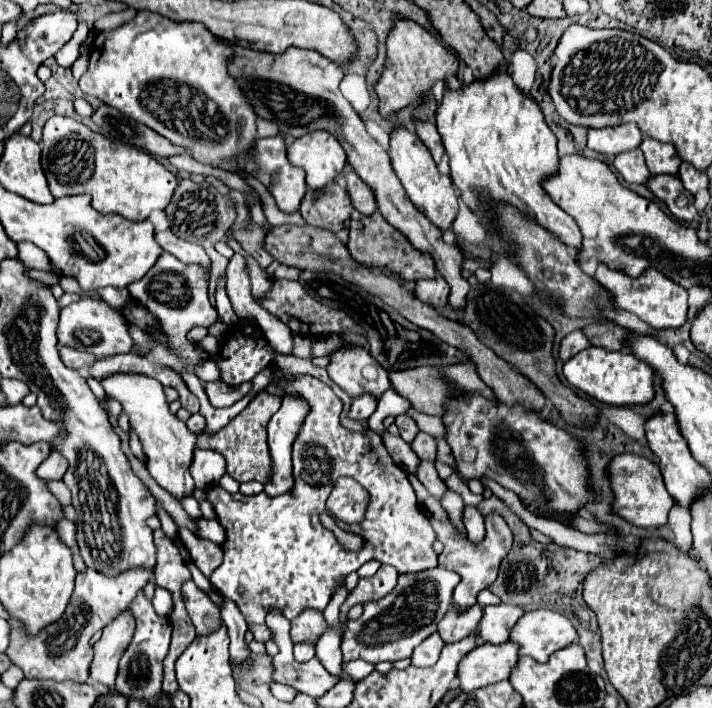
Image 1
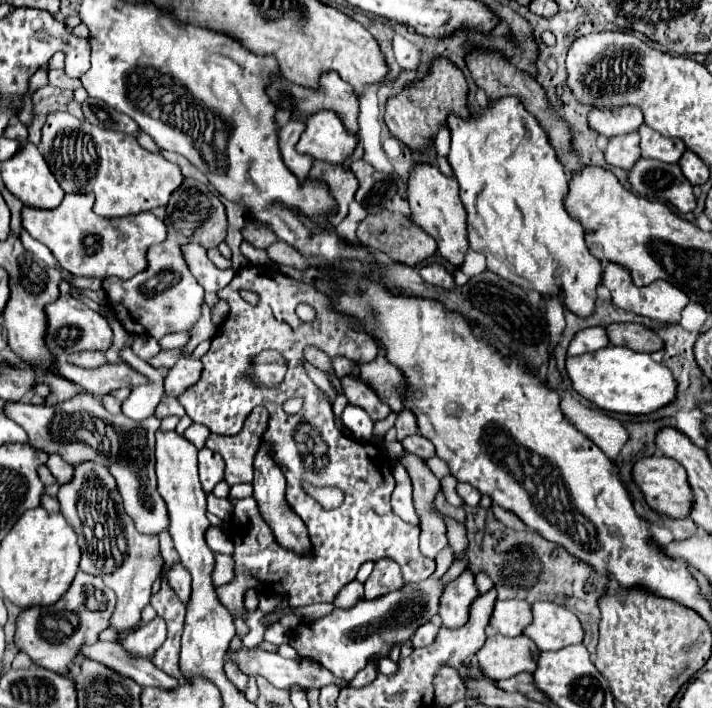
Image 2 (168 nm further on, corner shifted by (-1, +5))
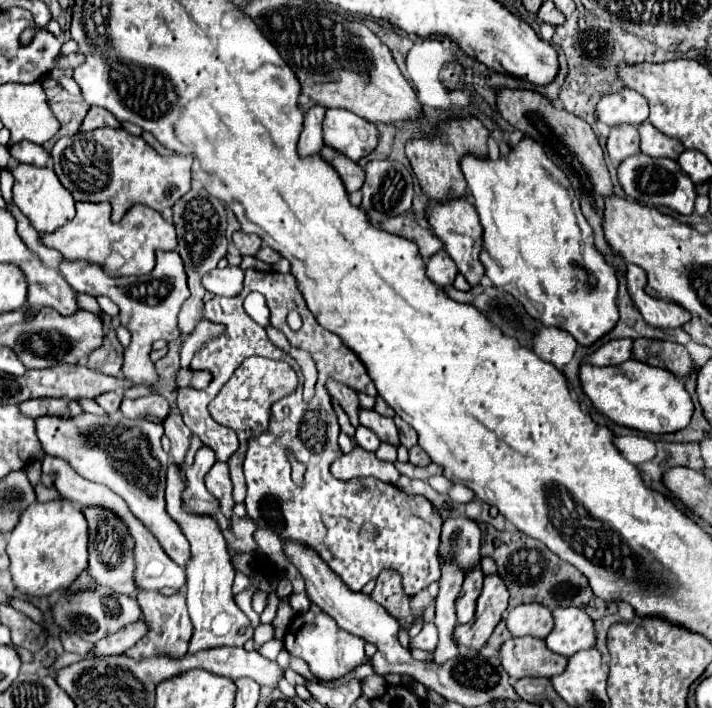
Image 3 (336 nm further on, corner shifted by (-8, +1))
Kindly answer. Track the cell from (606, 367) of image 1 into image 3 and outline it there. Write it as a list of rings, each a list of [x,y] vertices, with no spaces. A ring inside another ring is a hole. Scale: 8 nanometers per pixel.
[[[626,360],[618,366],[580,366],[580,382],[584,394],[590,398],[594,408],[608,416],[620,426],[628,426],[640,432],[664,434],[676,432],[690,424],[694,412],[692,398],[684,388],[684,382],[678,380],[672,372],[664,368],[654,368],[640,360]]]

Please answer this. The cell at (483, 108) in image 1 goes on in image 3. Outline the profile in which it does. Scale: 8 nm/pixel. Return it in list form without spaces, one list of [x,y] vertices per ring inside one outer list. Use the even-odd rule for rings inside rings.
[[[524,136],[518,144],[510,146],[508,154],[496,160],[466,154],[460,166],[484,228],[480,260],[492,284],[516,296],[530,316],[538,318],[544,326],[558,326],[570,332],[582,346],[590,346],[600,336],[610,332],[618,322],[616,272],[608,266],[608,262],[604,262],[604,256],[594,246],[592,228],[580,212],[580,202],[568,176],[546,156],[544,148],[530,136]]]

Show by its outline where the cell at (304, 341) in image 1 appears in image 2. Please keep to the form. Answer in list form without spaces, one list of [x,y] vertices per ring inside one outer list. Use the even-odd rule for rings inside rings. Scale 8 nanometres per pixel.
[[[307,348],[307,350],[305,350],[305,358],[307,358],[307,362],[309,362],[309,364],[313,364],[315,368],[319,368],[319,370],[327,372],[327,374],[329,374],[329,378],[331,378],[331,382],[333,382],[333,386],[343,394],[341,382],[339,382],[339,378],[337,378],[337,376],[335,376],[335,372],[333,372],[333,364],[331,364],[331,358],[329,358],[327,354],[323,354],[323,352],[321,352],[321,350],[317,350],[317,348]]]

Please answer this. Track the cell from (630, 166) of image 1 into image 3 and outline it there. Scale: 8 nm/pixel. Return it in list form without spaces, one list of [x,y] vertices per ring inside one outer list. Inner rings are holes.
[[[622,126],[622,128],[612,128],[610,136],[608,136],[608,154],[612,164],[620,164],[626,158],[634,156],[640,152],[640,134],[638,128],[632,126]]]

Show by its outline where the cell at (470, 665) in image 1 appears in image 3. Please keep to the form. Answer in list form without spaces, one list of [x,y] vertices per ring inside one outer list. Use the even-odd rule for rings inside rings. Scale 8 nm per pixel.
[[[510,638],[500,648],[500,664],[510,678],[552,678],[564,672],[568,658],[544,648],[540,638]]]

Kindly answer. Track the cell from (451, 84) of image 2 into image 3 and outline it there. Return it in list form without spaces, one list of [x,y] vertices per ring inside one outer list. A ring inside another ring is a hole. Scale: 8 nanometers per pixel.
[[[474,116],[452,118],[446,122],[440,122],[438,130],[440,132],[434,138],[412,138],[412,140],[408,140],[406,142],[406,156],[412,164],[416,178],[420,180],[422,190],[428,194],[430,200],[446,200],[446,198],[466,196],[466,182],[464,182],[462,170],[460,170],[460,158],[468,152],[476,154],[476,156],[488,154],[486,138],[490,132]]]

